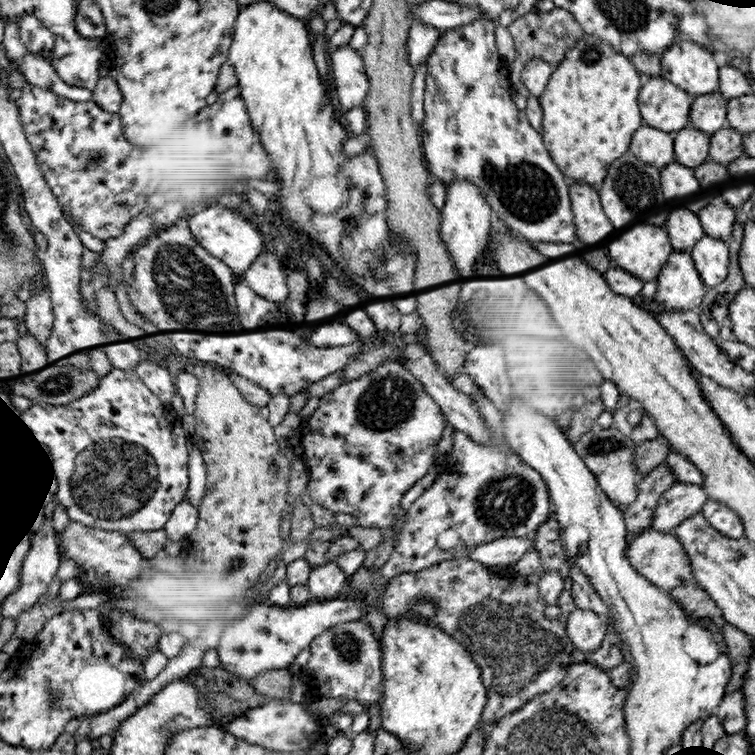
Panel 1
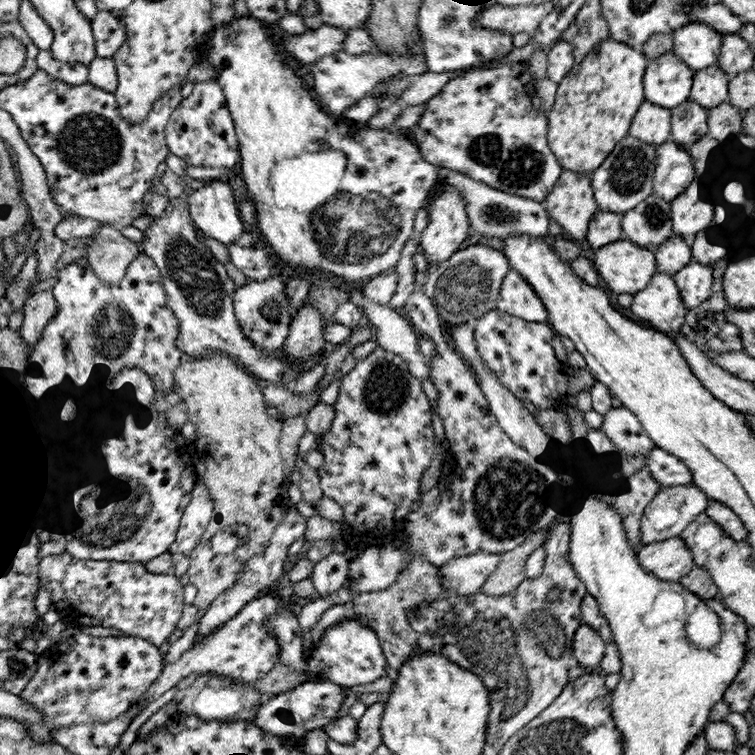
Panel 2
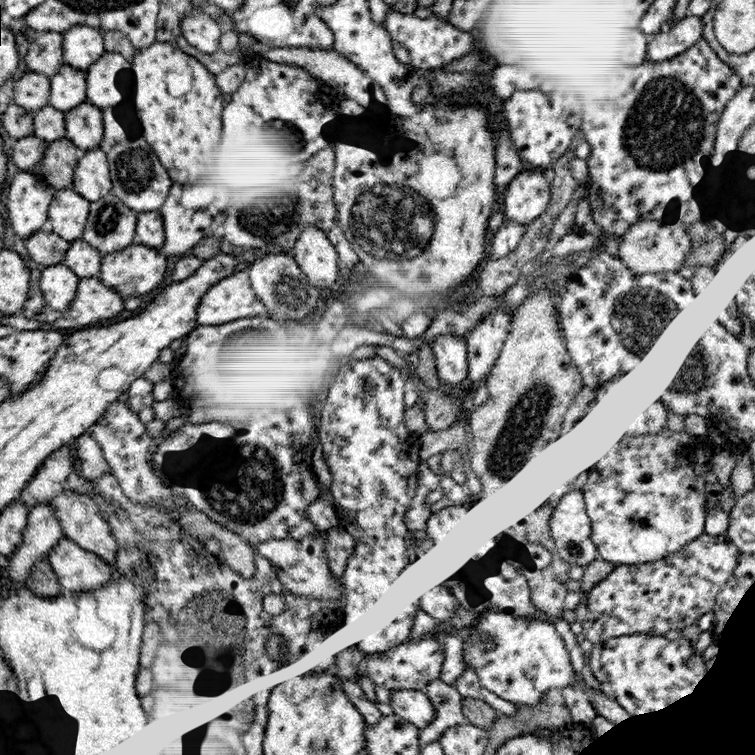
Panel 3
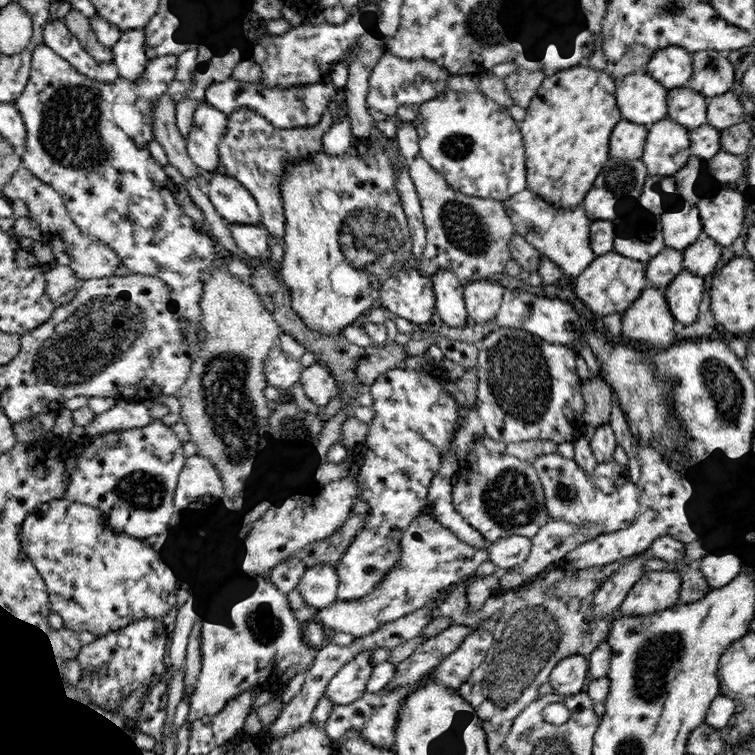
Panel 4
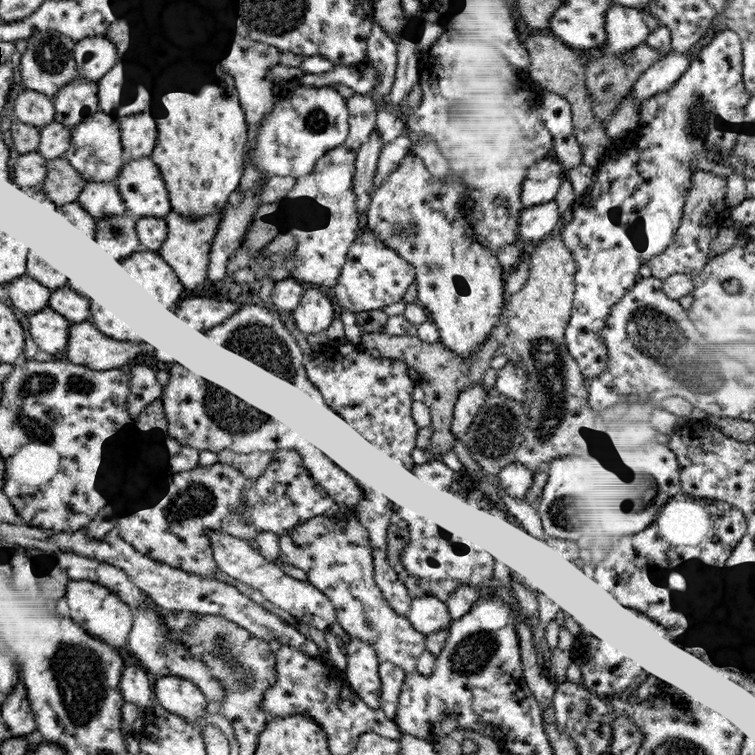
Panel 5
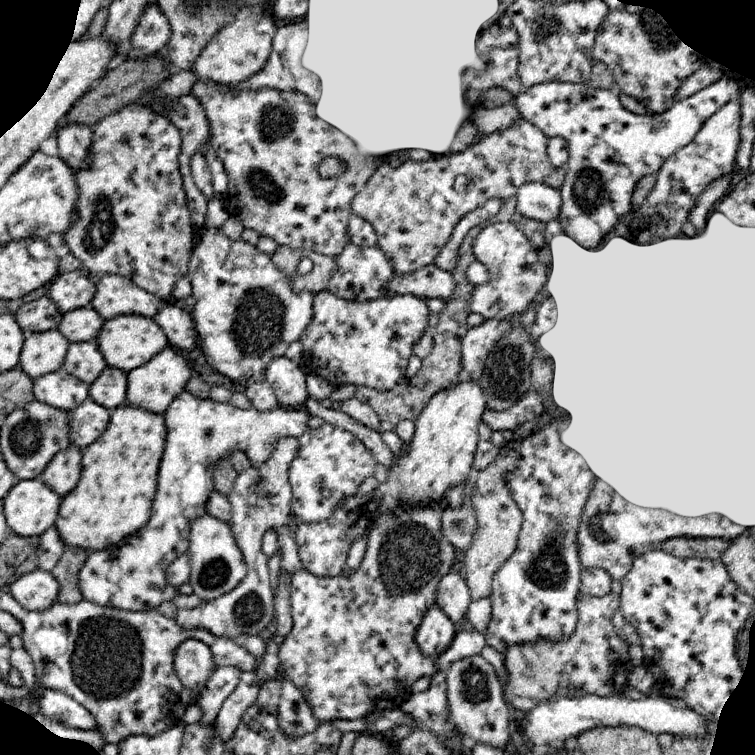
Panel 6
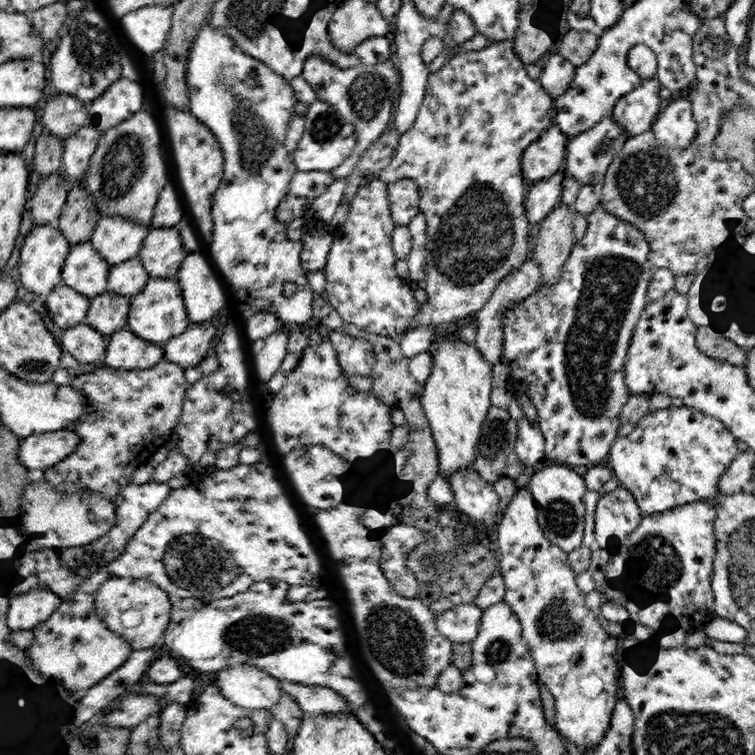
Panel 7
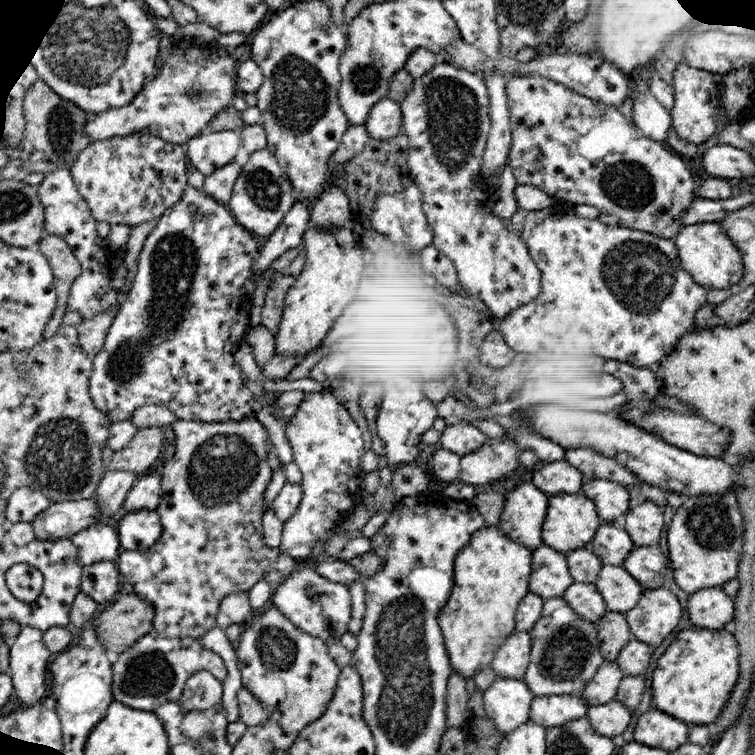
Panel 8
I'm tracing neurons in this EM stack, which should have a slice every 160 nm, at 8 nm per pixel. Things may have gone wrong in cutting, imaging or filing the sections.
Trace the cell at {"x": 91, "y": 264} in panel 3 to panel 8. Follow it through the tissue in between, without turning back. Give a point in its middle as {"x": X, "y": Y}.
{"x": 611, "y": 543}

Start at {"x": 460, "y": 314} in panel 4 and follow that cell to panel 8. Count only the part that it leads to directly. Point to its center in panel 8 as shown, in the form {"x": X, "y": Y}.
{"x": 462, "y": 438}

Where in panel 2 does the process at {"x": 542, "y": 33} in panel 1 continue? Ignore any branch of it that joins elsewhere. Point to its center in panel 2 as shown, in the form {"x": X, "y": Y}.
{"x": 588, "y": 28}

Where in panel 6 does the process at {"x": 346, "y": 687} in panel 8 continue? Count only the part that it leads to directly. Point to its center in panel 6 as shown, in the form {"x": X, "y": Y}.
{"x": 119, "y": 663}

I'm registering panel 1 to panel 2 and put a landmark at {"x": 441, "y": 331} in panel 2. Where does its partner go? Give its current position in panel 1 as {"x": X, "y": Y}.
{"x": 458, "y": 356}

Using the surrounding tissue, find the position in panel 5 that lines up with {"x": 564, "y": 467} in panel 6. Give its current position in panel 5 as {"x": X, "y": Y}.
{"x": 590, "y": 371}

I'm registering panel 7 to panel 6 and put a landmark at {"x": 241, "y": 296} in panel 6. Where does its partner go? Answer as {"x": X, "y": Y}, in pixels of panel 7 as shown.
{"x": 240, "y": 393}

